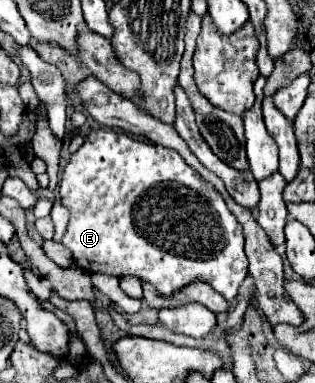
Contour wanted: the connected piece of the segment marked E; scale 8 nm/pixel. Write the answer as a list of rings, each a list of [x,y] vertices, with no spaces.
[[[110,128],[92,130],[64,166],[60,198],[70,210],[70,222],[62,244],[72,252],[74,264],[90,274],[112,276],[112,270],[118,270],[118,274],[114,274],[116,278],[128,274],[138,276],[140,280],[154,284],[162,296],[170,296],[186,284],[200,280],[210,284],[228,302],[236,298],[238,286],[248,274],[244,234],[238,220],[212,184],[192,170],[178,152]]]

